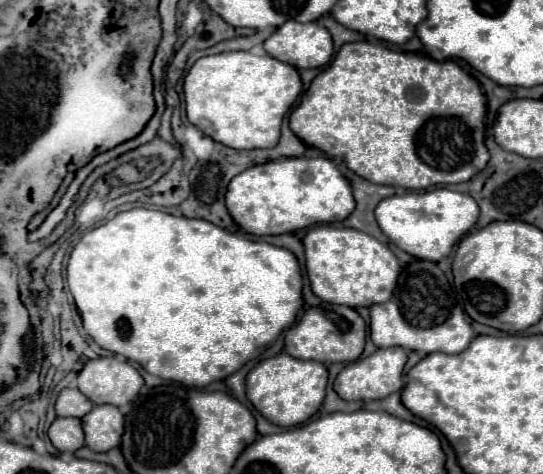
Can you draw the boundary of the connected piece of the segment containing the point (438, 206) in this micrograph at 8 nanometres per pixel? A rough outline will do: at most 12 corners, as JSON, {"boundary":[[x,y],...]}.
{"boundary":[[410,191],[376,207],[382,233],[440,261],[474,227],[476,201]]}

